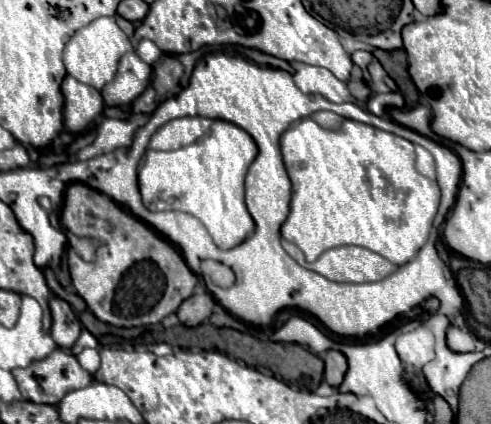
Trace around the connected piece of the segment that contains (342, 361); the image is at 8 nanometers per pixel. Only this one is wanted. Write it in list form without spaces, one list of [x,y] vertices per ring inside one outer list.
[[[329,350],[325,356],[325,382],[333,388],[339,388],[345,372],[347,372],[347,358],[337,350]]]

